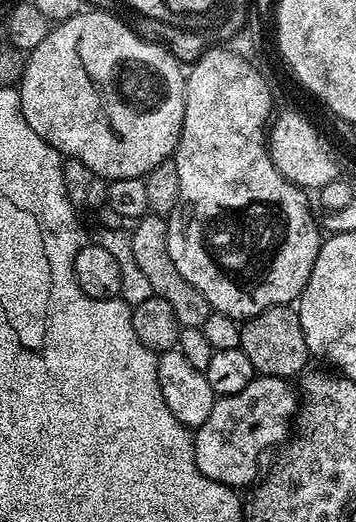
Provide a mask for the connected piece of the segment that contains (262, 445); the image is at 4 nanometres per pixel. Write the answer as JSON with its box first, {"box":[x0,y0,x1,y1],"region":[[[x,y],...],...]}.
{"box":[194,375,297,488],"region":[[[257,375],[242,393],[219,396],[214,409],[210,409],[210,417],[194,431],[194,457],[198,469],[227,487],[251,488],[258,479],[256,462],[260,454],[289,438],[290,424],[297,414],[297,388],[289,380],[273,375]]]}

